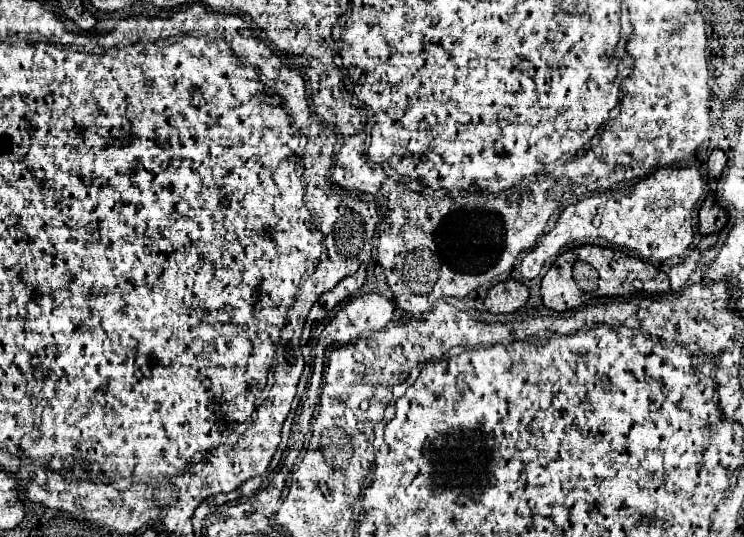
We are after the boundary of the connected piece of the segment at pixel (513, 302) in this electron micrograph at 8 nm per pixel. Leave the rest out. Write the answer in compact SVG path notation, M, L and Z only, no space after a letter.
M503 280L489 288L485 296L485 308L491 314L507 314L521 308L529 298L529 288L517 280Z

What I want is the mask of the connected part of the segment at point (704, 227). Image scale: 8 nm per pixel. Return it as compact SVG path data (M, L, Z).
M707 200L701 208L699 208L699 232L703 236L707 234L715 234L721 232L723 226L727 222L727 214L723 208L719 208L715 202Z

